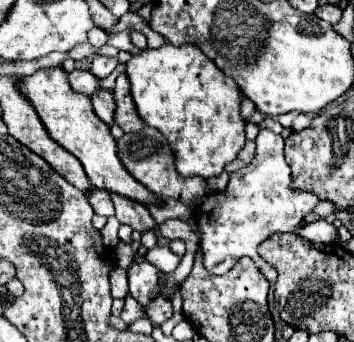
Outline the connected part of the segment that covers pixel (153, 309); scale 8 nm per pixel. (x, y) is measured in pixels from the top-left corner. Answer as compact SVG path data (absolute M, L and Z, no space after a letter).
M159 294L153 304L149 304L145 308L145 312L149 314L149 318L155 322L155 324L163 324L165 320L169 320L173 316L173 304L169 298L165 298L163 294Z

